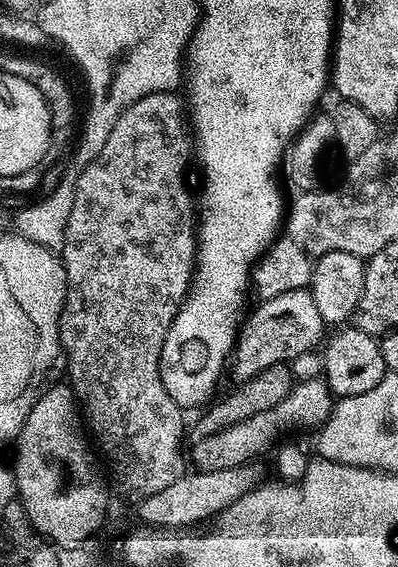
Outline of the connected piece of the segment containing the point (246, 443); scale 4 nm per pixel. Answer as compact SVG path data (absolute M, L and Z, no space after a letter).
M310 377L307 381L300 380L290 390L284 400L277 403L266 413L260 413L247 417L243 422L236 423L218 434L208 435L202 442L193 444L194 465L198 471L224 471L228 467L245 465L253 462L253 457L258 457L274 441L274 436L281 429L289 425L303 425L304 428L321 427L330 417L331 409L335 406L335 398L332 396L325 380Z

